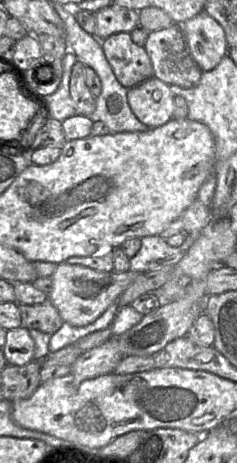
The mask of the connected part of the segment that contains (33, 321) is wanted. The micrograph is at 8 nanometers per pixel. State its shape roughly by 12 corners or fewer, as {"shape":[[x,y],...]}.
{"shape":[[49,301],[19,304],[22,326],[54,334],[64,323]]}

